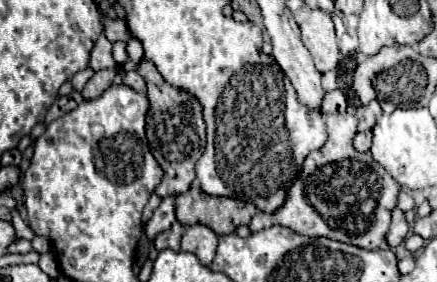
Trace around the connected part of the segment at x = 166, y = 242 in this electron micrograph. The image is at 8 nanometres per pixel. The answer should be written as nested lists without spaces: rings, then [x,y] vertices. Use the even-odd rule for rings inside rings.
[[[175,222],[169,230],[161,232],[161,234],[155,238],[155,248],[157,248],[159,252],[165,250],[165,248],[171,248],[171,250],[177,252],[177,250],[179,250],[179,242],[181,242],[183,232],[185,232],[185,226],[179,224],[179,222]]]

